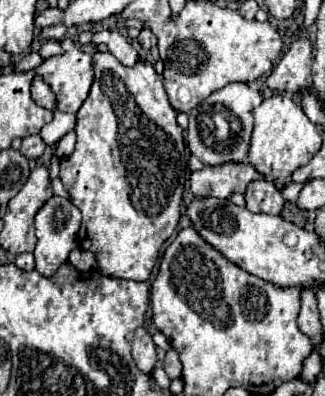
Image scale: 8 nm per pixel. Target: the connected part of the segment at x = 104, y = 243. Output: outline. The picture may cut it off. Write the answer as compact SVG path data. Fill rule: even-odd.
M96 52L94 74L92 90L76 114L78 122L74 132L78 134L78 142L70 158L62 160L60 178L72 196L72 204L82 212L78 244L82 250L94 252L100 274L146 282L160 256L162 244L170 238L180 220L180 202L188 166L182 128L176 122L176 110L168 102L162 76L158 76L142 58L136 66L126 68L110 52Z

